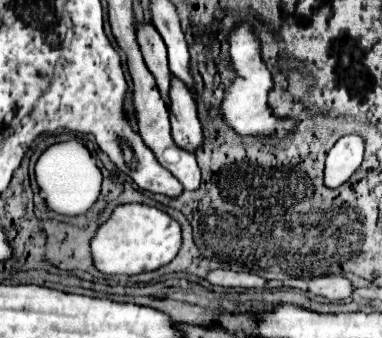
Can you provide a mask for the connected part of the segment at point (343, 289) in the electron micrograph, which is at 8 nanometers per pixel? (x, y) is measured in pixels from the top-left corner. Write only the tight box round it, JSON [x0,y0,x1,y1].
[328,276,354,302]

